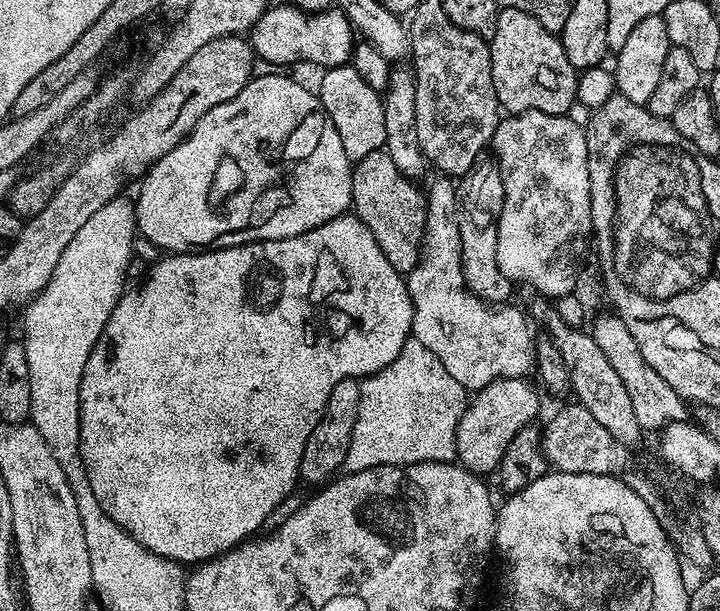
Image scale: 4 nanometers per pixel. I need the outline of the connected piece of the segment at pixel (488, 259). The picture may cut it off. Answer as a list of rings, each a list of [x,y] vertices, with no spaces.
[[[495,159],[477,160],[468,175],[459,181],[456,199],[459,201],[456,225],[462,238],[464,286],[485,302],[507,301],[504,299],[511,294],[514,284],[506,278],[506,274],[502,274],[498,266],[497,217],[494,215],[494,209],[498,210],[504,204],[504,187],[500,167],[497,166]]]

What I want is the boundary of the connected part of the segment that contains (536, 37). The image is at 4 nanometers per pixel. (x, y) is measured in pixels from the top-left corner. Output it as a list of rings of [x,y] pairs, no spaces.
[[[501,7],[498,30],[490,41],[494,90],[505,113],[541,112],[562,116],[577,103],[578,70],[566,58],[564,43],[557,33],[546,30],[538,18],[517,8]]]

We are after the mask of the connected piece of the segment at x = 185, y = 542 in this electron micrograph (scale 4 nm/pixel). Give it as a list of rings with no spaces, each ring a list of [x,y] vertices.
[[[345,214],[318,226],[314,230],[304,232],[300,236],[291,236],[281,240],[257,240],[255,244],[239,244],[233,248],[217,248],[215,250],[197,250],[183,254],[168,254],[159,263],[153,263],[150,268],[150,275],[133,290],[125,291],[120,301],[116,304],[112,316],[106,322],[104,332],[100,335],[100,341],[96,344],[95,350],[88,355],[86,370],[82,374],[82,386],[80,387],[80,457],[84,459],[84,469],[90,478],[90,486],[94,490],[94,498],[106,510],[108,517],[120,528],[125,528],[138,543],[144,548],[150,549],[155,556],[163,556],[169,562],[181,560],[187,566],[195,566],[205,560],[211,560],[220,555],[221,552],[228,552],[235,548],[237,544],[243,544],[253,534],[259,533],[260,527],[264,524],[264,519],[287,498],[292,492],[292,487],[298,484],[300,477],[300,463],[303,458],[303,451],[306,450],[307,440],[310,438],[311,431],[314,430],[319,420],[323,416],[324,407],[327,406],[327,399],[330,392],[338,382],[343,379],[367,378],[390,366],[394,358],[402,350],[402,346],[410,339],[412,333],[412,299],[408,293],[408,285],[405,277],[390,262],[386,262],[386,254],[374,242],[374,234],[365,224],[360,223],[355,214]]]

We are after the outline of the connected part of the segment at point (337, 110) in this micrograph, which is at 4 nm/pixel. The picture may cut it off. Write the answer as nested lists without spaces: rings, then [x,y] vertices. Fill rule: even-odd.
[[[351,63],[327,69],[320,80],[318,95],[324,112],[334,122],[334,130],[338,130],[338,138],[342,138],[342,150],[346,150],[346,158],[353,162],[366,158],[366,154],[374,154],[384,148],[386,142],[386,114],[381,93],[374,91],[370,84],[352,68]]]

